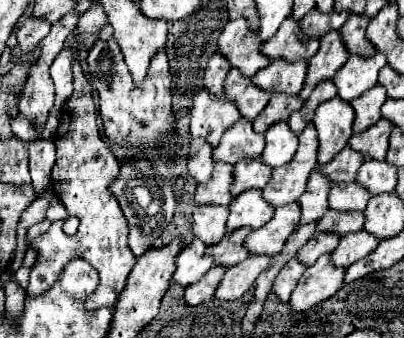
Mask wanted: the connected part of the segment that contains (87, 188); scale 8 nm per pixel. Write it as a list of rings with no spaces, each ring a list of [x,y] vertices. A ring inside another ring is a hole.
[[[73,59],[73,85],[73,95],[65,101],[61,109],[61,123],[55,133],[57,161],[51,169],[51,189],[61,199],[67,213],[79,217],[81,225],[79,231],[69,237],[61,229],[63,221],[55,221],[45,235],[39,235],[29,243],[29,247],[37,253],[37,261],[31,269],[27,295],[39,295],[43,289],[47,289],[49,283],[57,281],[57,275],[61,273],[61,267],[65,263],[73,261],[75,257],[81,257],[91,263],[101,277],[97,289],[87,299],[87,309],[93,311],[99,307],[115,307],[117,295],[123,291],[129,271],[133,269],[137,259],[127,243],[129,227],[123,217],[123,211],[113,193],[109,191],[109,185],[119,175],[119,161],[99,135],[91,85],[83,75],[79,59]]]

